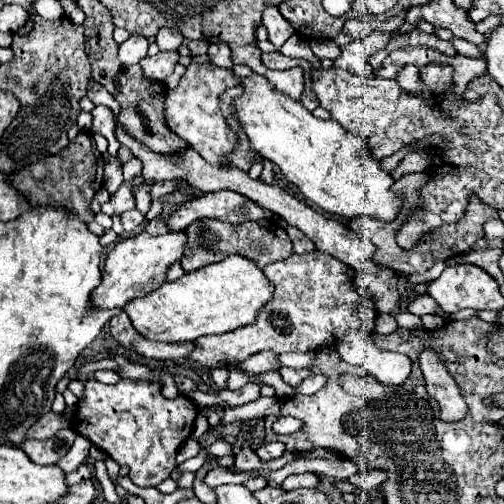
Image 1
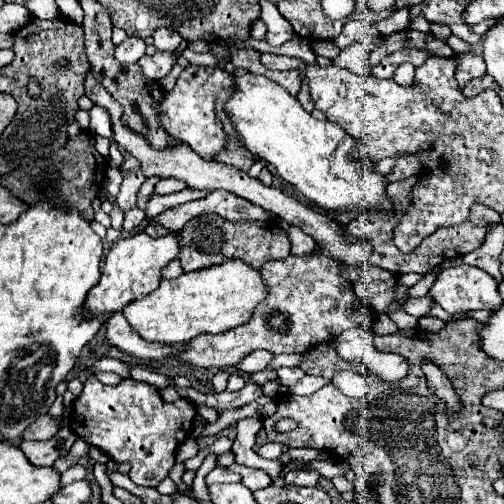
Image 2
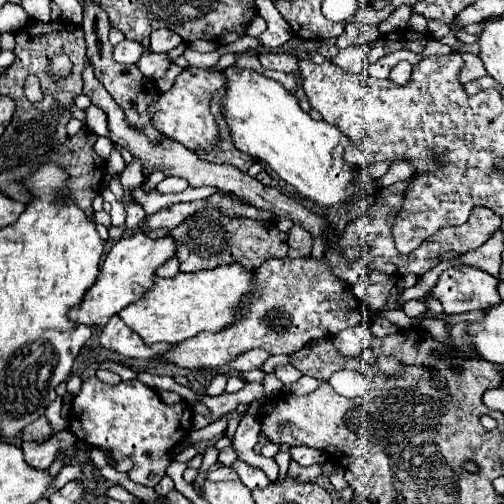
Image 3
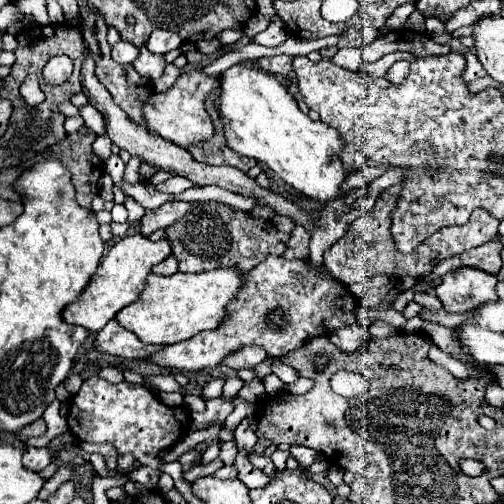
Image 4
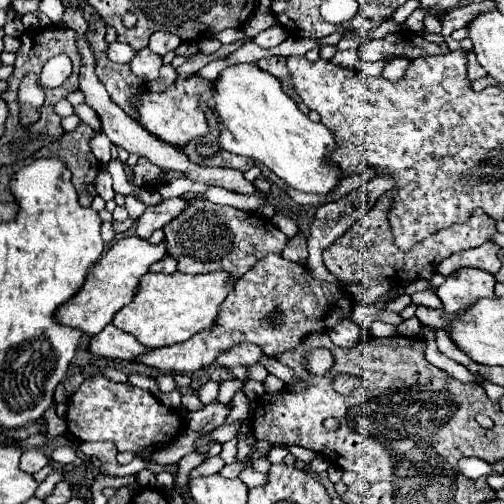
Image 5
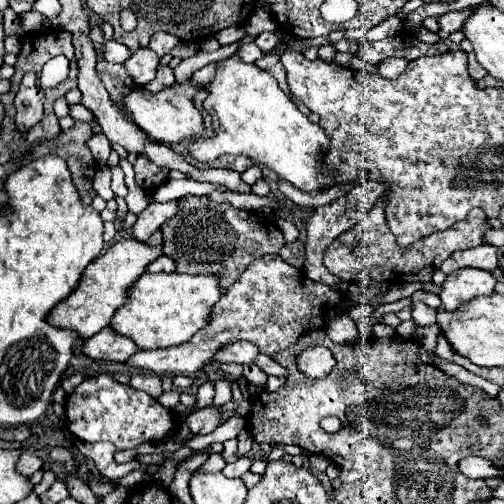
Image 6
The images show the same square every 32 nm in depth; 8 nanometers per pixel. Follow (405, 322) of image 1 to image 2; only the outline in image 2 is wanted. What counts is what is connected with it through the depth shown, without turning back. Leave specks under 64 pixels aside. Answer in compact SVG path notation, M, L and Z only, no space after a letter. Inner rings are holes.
M392 310L392 312L388 312L388 316L390 316L390 320L394 320L394 324L396 324L398 328L410 330L410 328L416 328L416 326L418 326L418 318L406 314L404 310Z

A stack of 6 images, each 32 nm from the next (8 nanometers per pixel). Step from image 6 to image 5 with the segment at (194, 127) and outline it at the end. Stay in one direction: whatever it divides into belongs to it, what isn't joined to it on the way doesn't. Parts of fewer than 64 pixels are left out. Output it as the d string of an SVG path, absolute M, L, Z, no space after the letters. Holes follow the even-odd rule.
M190 76L186 80L178 78L168 90L164 90L160 94L152 94L152 92L136 94L132 98L132 108L136 108L138 124L142 128L146 128L152 136L156 136L168 144L182 146L182 144L188 144L188 142L198 140L208 134L208 124L206 124L204 112L198 106L198 96L206 90L212 90L212 82L206 82L198 76Z

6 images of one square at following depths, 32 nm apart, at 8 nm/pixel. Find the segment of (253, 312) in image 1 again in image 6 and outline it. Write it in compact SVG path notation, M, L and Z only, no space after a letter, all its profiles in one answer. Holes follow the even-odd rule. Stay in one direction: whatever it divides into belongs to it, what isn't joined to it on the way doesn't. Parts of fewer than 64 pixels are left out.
M142 274L128 290L128 300L112 314L110 326L116 334L128 336L140 350L168 348L184 344L202 326L208 324L212 306L220 300L216 276L190 276L190 274Z

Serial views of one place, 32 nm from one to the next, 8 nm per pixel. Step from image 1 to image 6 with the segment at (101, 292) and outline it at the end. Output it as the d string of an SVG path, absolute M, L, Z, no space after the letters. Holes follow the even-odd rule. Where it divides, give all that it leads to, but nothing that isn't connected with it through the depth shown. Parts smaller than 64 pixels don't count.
M124 238L118 244L110 246L102 256L94 260L80 278L80 284L72 290L72 296L68 300L62 300L52 308L52 314L48 316L48 322L56 328L68 328L78 334L78 338L88 338L100 332L110 324L112 312L120 308L120 304L126 302L126 294L130 284L134 284L144 272L150 262L154 262L162 254L162 246L150 248L144 242L138 242L134 238Z

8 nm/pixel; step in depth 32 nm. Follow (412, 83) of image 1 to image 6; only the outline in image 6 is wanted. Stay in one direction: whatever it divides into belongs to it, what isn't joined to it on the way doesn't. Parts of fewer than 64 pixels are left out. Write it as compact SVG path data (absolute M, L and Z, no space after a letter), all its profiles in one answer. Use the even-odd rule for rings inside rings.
M388 58L388 60L378 62L376 72L380 76L384 76L384 78L396 78L396 76L400 76L404 72L406 64L408 64L406 58Z

